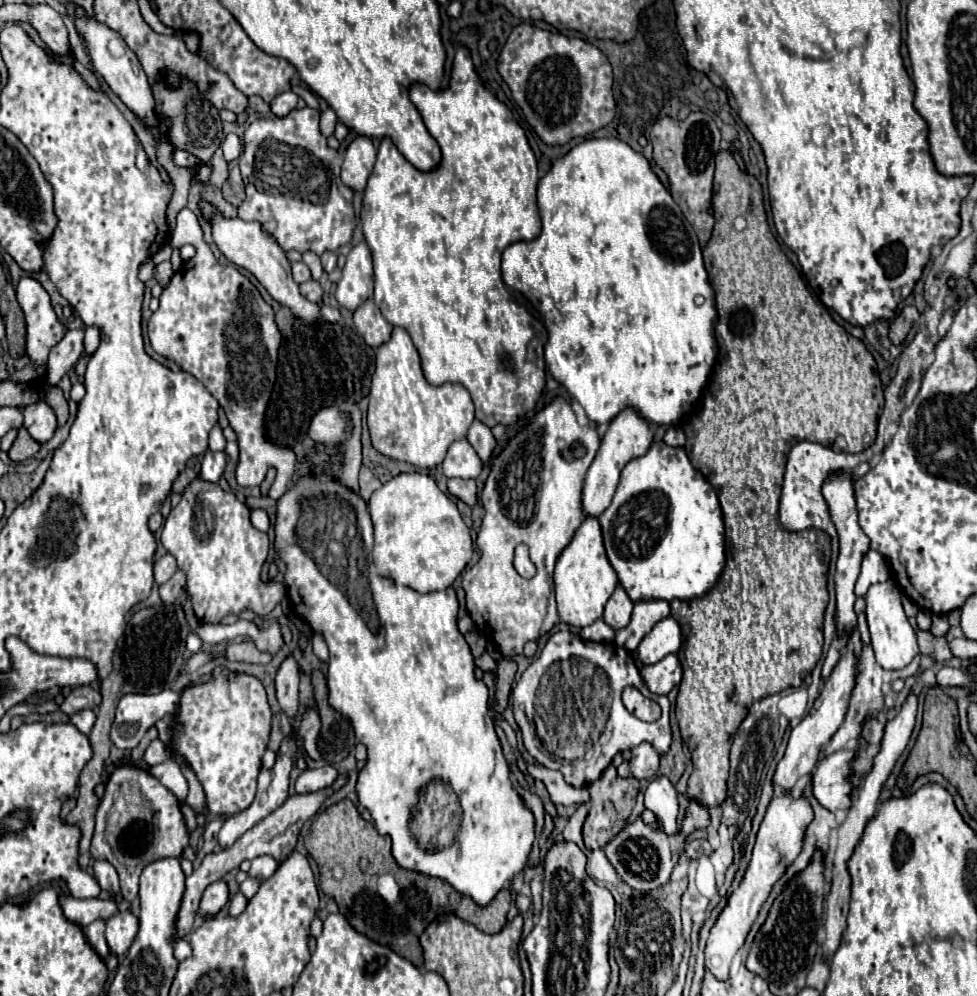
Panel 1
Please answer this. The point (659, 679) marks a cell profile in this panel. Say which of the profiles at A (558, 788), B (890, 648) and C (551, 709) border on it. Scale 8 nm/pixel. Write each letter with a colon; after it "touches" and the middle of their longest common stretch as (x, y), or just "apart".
A: apart
B: apart
C: touches (647, 686)

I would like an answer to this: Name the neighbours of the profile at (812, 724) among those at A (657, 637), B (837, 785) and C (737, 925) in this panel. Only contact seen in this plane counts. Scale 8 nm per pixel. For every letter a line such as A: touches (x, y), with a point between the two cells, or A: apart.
A: apart
B: touches (815, 764)
C: touches (782, 792)

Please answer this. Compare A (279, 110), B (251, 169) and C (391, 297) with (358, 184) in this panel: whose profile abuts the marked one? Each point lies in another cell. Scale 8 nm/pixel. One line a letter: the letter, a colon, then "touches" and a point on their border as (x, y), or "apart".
A: apart
B: touches (340, 175)
C: touches (371, 171)

